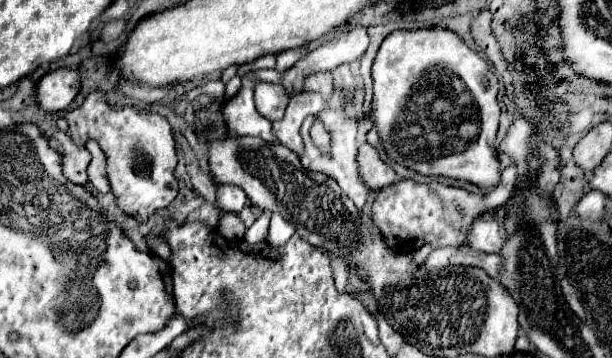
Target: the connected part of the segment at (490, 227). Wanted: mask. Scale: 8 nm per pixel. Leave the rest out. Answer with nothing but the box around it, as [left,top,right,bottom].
[467,218,505,254]

